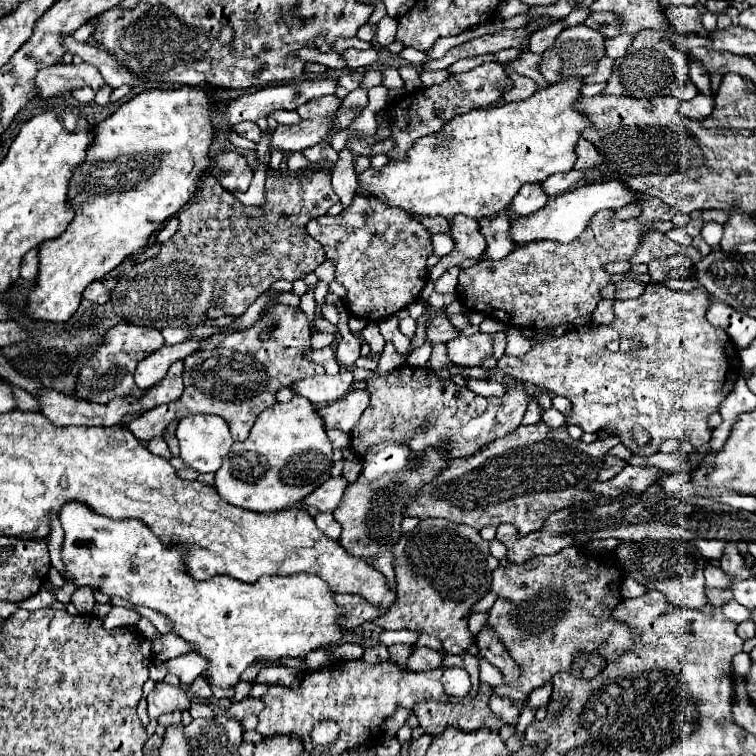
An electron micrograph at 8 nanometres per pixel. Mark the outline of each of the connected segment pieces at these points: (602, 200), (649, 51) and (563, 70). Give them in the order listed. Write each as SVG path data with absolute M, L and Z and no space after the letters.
M607 180L601 184L589 184L589 186L579 186L575 190L569 190L565 194L559 194L547 202L545 208L531 216L515 218L511 224L511 238L523 246L533 240L557 240L557 242L573 242L589 224L591 216L599 210L617 210L629 202L637 202L641 194L631 190L627 184L621 180Z
M641 30L633 38L627 54L613 62L613 74L607 80L603 94L621 94L631 98L669 96L685 80L689 80L689 58L677 50L675 42L671 38L665 38L665 32Z
M577 24L577 26L567 26L555 40L553 48L547 50L543 54L541 60L541 74L547 78L549 84L553 82L561 82L567 78L585 78L589 74L595 72L597 62L605 56L605 38L601 32L585 26L585 24Z

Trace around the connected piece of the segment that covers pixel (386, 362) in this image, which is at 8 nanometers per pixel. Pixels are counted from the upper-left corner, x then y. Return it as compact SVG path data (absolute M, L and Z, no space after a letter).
M388 341L385 343L384 350L381 354L381 359L374 373L386 374L387 372L403 365L406 358L406 356L398 354L395 351L393 343Z

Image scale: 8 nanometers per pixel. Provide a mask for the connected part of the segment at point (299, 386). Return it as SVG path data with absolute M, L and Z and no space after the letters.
M345 370L335 376L323 374L297 380L295 384L289 384L289 390L307 398L313 406L325 406L345 396L351 390L351 384L353 384L353 374Z

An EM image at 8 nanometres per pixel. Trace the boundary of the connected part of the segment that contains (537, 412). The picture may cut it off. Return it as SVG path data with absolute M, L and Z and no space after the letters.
M529 396L529 406L527 406L527 412L525 412L521 424L535 424L535 422L539 422L541 420L541 414L543 414L543 410L541 410L537 398L535 396Z

